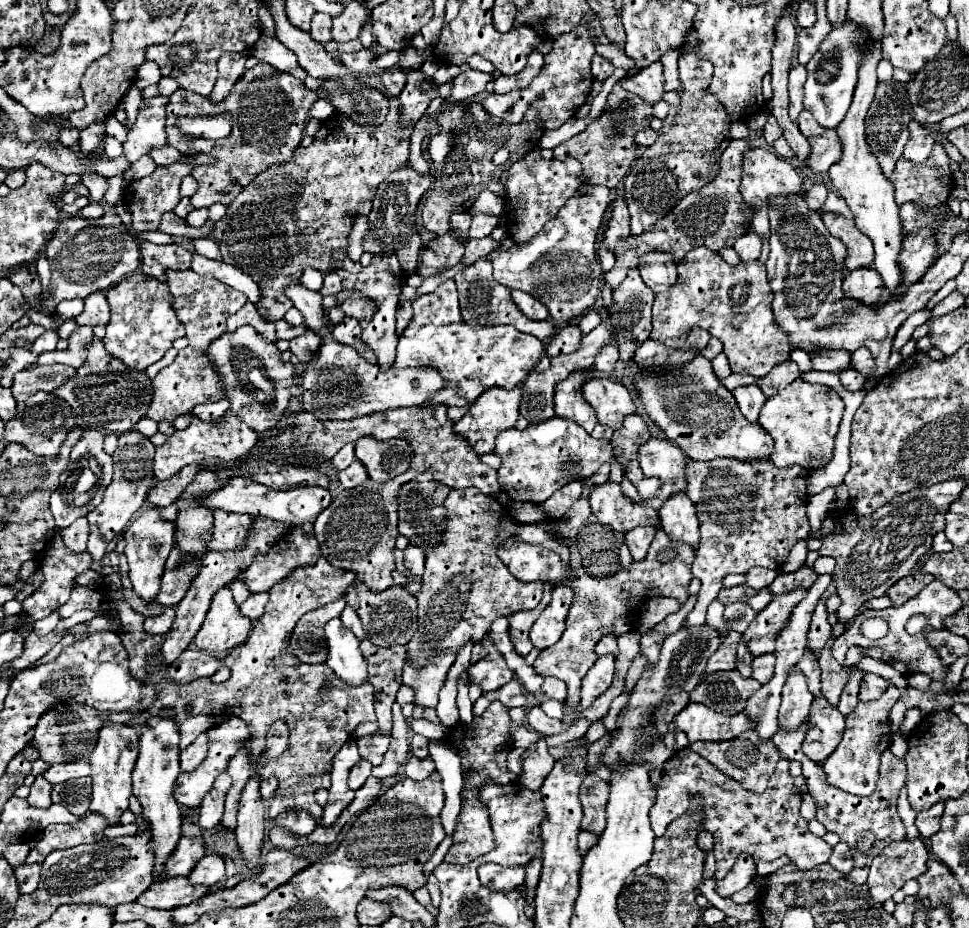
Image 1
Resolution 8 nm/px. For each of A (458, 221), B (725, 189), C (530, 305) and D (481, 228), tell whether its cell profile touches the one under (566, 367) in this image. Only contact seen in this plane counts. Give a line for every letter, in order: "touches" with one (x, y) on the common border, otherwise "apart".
A: apart
B: touches (609, 286)
C: apart
D: apart

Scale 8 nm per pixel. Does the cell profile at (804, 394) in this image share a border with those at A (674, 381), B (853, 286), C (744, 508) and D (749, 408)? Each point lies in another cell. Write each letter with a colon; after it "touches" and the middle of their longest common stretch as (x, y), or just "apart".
A: touches (770, 437)
B: apart
C: touches (788, 465)
D: touches (760, 410)

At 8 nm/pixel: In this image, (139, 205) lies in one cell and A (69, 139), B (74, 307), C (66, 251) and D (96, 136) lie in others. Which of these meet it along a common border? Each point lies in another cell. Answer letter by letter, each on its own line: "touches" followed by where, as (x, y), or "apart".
A: apart
B: apart
C: touches (131, 233)
D: apart

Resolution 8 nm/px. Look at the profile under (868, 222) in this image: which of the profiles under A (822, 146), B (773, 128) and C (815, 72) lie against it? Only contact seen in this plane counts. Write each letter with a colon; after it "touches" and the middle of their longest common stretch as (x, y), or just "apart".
A: touches (841, 148)
B: apart
C: touches (855, 85)

